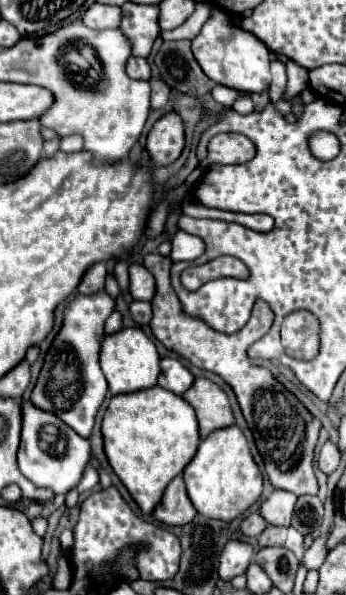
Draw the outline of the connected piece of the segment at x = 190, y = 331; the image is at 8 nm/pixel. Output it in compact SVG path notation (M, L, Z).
M147 254L143 258L145 268L155 276L157 290L153 298L153 320L151 330L155 338L169 350L175 350L183 358L187 358L193 366L205 368L209 372L219 374L235 392L237 402L241 406L241 412L255 436L255 444L259 454L265 462L265 472L269 476L269 482L273 488L281 488L293 494L317 494L319 484L313 470L313 452L319 438L321 422L313 418L307 408L279 384L273 374L265 368L251 366L247 358L247 346L259 340L267 330L271 328L273 314L271 308L267 308L265 302L256 301L249 322L245 328L241 328L235 334L223 334L207 326L199 318L191 318L183 312L183 306L171 286L169 270L171 270L171 258L165 258L161 254Z

